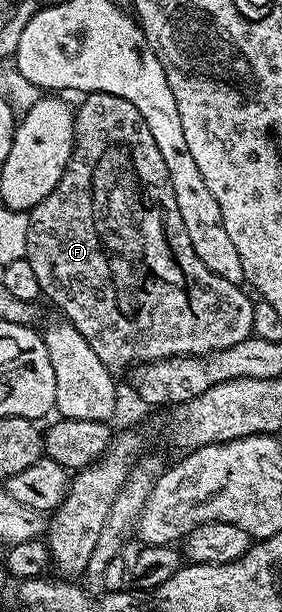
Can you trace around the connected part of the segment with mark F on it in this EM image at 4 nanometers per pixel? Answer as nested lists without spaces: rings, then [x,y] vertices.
[[[89,91],[81,99],[84,100],[81,101],[80,107],[78,103],[75,108],[76,124],[72,156],[62,173],[62,181],[58,181],[54,193],[50,193],[46,201],[42,201],[28,212],[24,258],[28,259],[34,268],[41,296],[45,300],[48,298],[64,314],[61,316],[82,333],[82,337],[89,342],[90,348],[94,349],[102,364],[113,373],[124,370],[127,372],[139,364],[153,363],[156,359],[169,359],[175,355],[209,355],[211,351],[230,349],[232,345],[238,345],[238,341],[253,338],[252,326],[256,308],[253,296],[240,283],[232,283],[226,277],[209,269],[202,261],[202,257],[194,253],[190,233],[186,233],[186,221],[182,221],[182,209],[178,209],[170,169],[166,169],[166,161],[162,157],[162,152],[158,150],[158,141],[154,141],[150,129],[146,129],[142,113],[138,113],[138,109],[134,109],[134,105],[126,101],[126,97],[118,97],[114,93]]]

